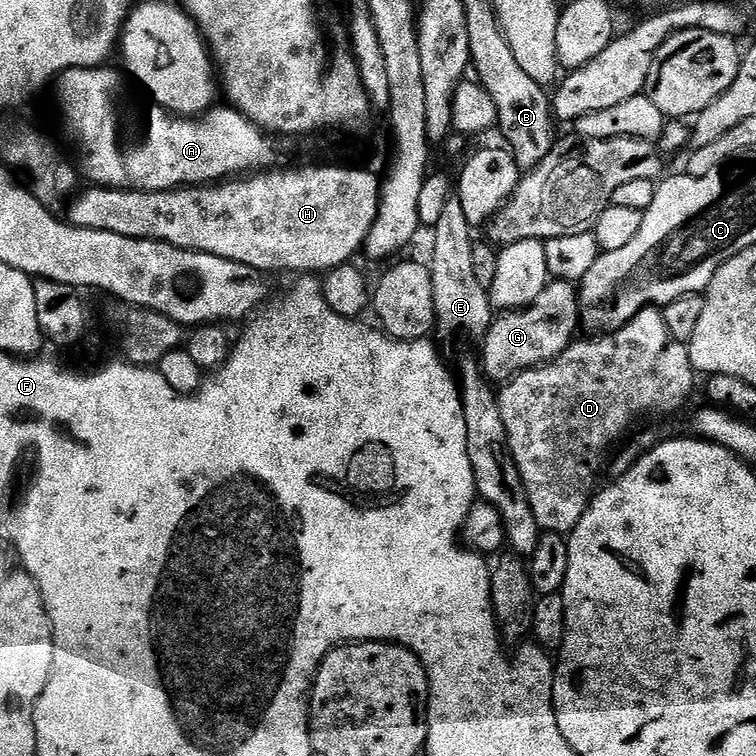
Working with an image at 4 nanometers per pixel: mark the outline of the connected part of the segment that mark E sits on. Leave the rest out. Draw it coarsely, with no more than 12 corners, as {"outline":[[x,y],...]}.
{"outline":[[459,195],[434,226],[436,328],[482,338],[489,289],[474,275],[474,228]]}

